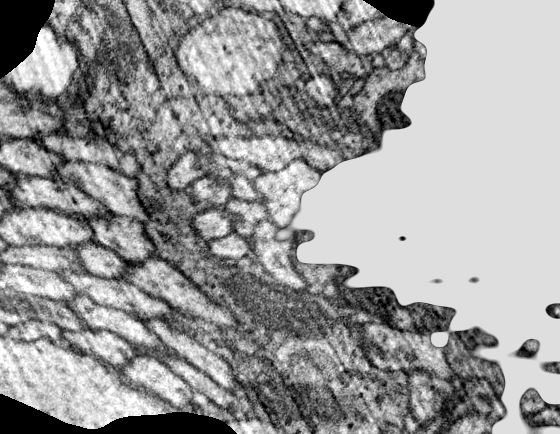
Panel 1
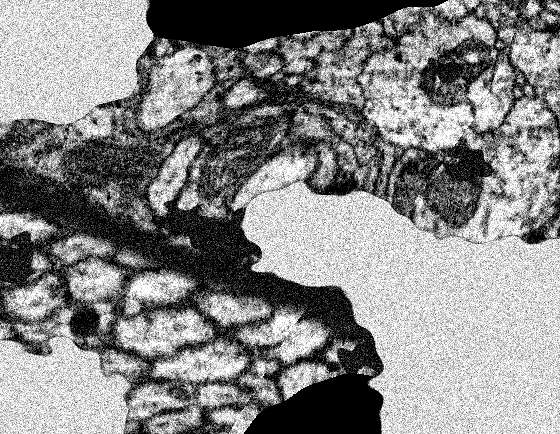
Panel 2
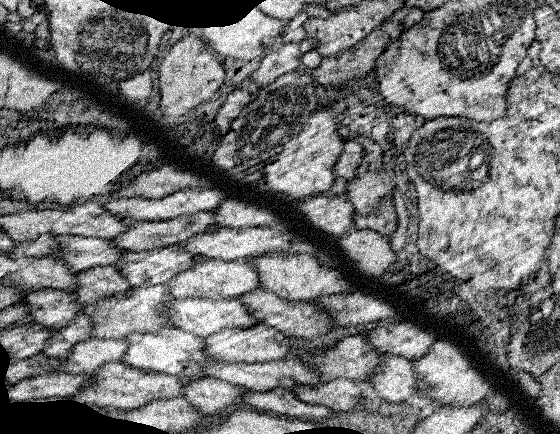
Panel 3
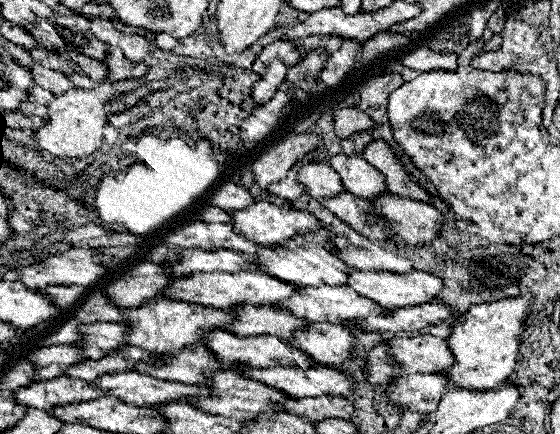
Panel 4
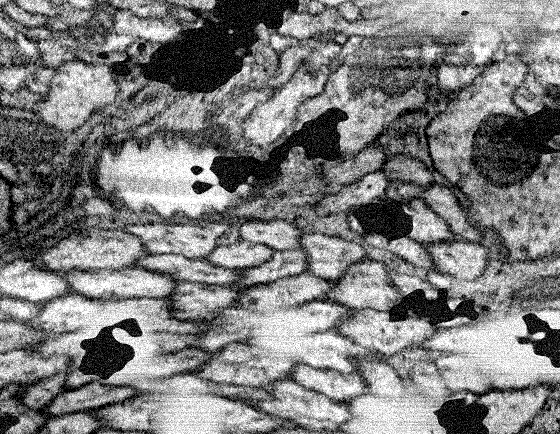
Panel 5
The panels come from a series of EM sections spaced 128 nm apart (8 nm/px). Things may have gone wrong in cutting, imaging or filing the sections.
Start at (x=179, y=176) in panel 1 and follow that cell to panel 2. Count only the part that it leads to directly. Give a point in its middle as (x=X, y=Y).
(x=163, y=193)

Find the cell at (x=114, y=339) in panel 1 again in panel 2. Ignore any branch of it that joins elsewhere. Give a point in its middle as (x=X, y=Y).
(x=264, y=391)

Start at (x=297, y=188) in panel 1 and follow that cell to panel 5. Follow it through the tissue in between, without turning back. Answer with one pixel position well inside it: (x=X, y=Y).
(x=389, y=76)

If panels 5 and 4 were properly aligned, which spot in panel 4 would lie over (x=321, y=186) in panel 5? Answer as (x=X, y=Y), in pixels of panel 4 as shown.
(x=292, y=149)

